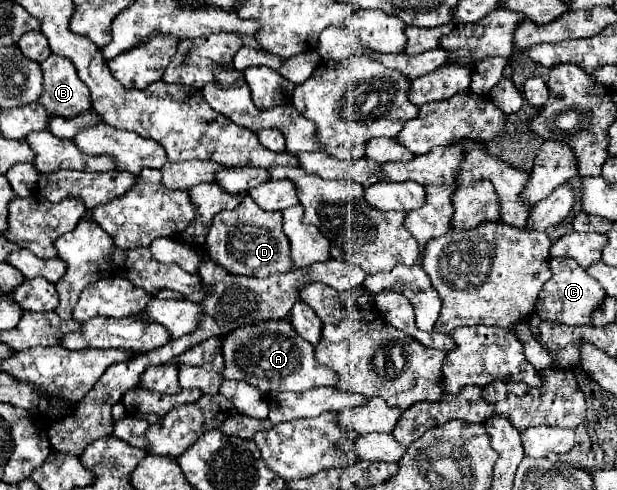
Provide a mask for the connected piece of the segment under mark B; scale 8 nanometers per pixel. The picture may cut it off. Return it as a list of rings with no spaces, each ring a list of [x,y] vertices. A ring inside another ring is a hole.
[[[51,53],[41,63],[41,71],[43,71],[43,93],[39,97],[39,103],[51,115],[71,119],[91,109],[87,85],[79,79],[71,59]]]

